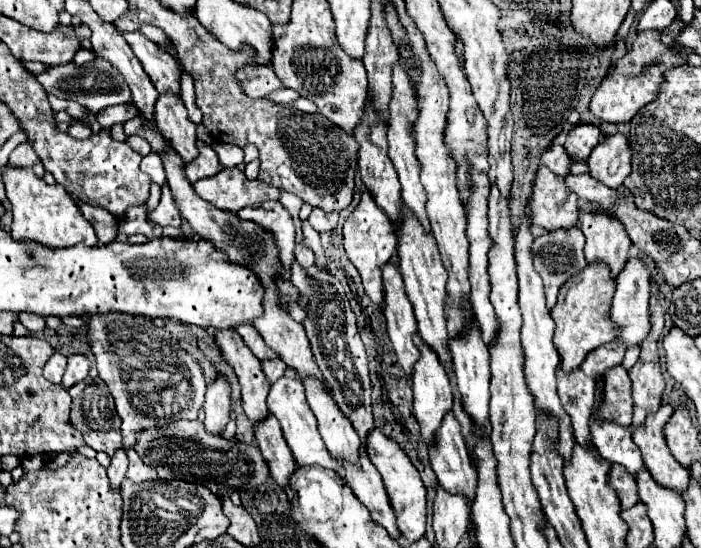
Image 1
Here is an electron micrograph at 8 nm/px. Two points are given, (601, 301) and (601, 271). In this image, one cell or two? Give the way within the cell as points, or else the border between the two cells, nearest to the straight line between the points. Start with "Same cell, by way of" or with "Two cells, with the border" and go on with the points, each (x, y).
Same cell, by way of (599, 286)

